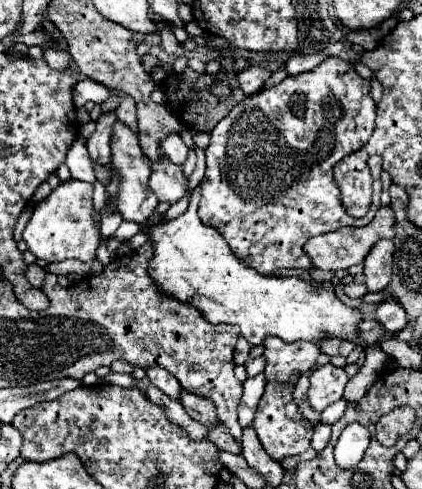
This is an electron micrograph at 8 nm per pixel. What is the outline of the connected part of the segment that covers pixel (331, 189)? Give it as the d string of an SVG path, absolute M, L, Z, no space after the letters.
M334 56L310 72L288 76L272 88L264 88L258 94L248 96L210 132L210 146L206 148L206 174L198 204L202 224L216 228L226 238L234 256L256 268L262 276L270 276L280 268L308 270L312 262L302 250L304 242L312 236L334 232L336 228L368 226L380 208L382 158L378 154L368 158L374 178L374 198L370 210L362 218L346 214L338 198L338 184L332 172L338 160L358 152L370 140L374 132L374 118L376 102L370 96L370 80L364 80L350 62Z

